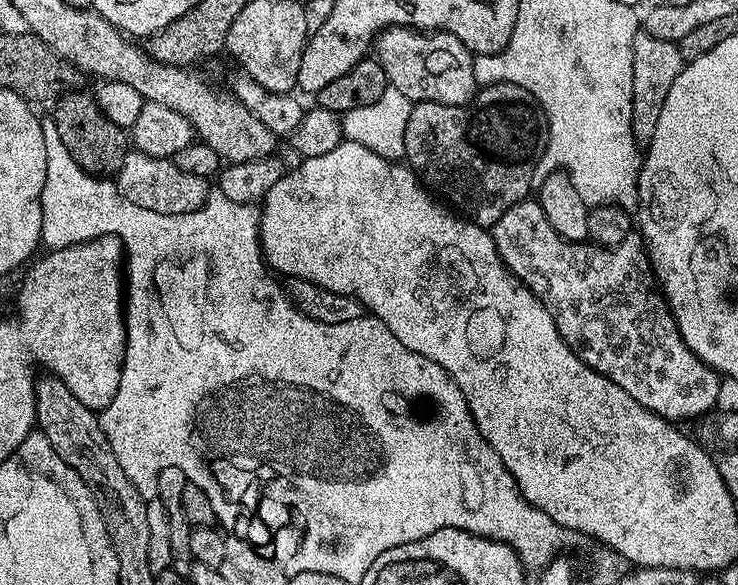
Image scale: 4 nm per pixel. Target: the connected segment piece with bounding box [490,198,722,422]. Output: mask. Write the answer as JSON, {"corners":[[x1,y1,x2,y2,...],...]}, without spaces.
{"corners":[[525,198,510,206,510,210,498,218,490,231,502,262,542,301,546,310,550,310,550,318,554,318,554,326,560,331,566,346,574,350,586,366,590,366,599,376,610,378,610,382,622,386,634,402,658,413,665,420,692,420,716,408,722,377,711,366,703,364,680,337,676,320,652,272,644,239,639,234,629,234,613,248,564,240,556,233,554,226,546,222,546,214,536,198]]}

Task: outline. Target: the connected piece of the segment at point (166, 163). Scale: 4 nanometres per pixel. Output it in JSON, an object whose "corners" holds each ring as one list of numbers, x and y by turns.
{"corners":[[132,150,124,159,124,166,116,173,114,183,126,202,142,206,142,210,154,210,154,214,186,214,201,208,209,198,208,180,198,178,195,174,182,174,172,159,148,157,146,154]]}

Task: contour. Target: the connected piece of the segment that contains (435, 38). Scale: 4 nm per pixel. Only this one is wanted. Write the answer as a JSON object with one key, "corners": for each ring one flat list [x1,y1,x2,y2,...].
{"corners":[[389,26,374,41,374,56,386,70,389,85,397,87,413,102,434,102,458,106,475,97,474,56,468,47,449,32,426,32,407,26]]}

